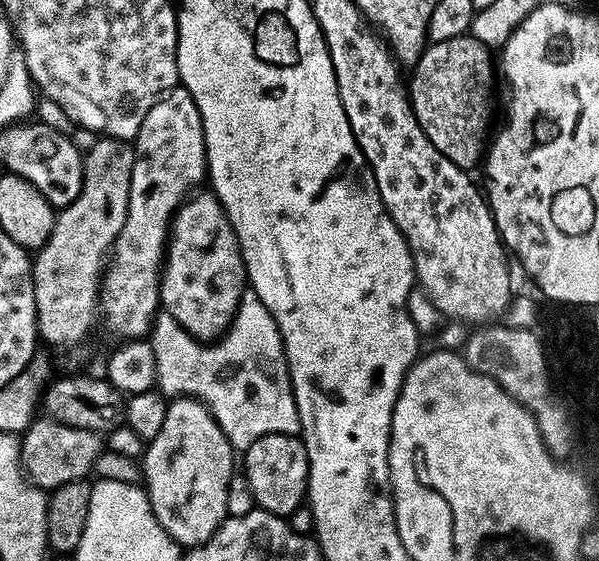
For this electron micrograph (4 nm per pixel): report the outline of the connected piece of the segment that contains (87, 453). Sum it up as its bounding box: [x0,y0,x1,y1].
[20,417,102,493]

